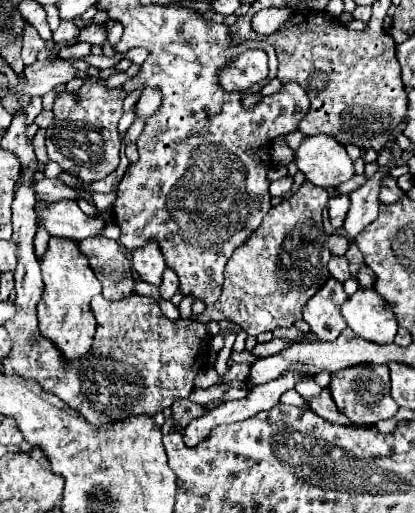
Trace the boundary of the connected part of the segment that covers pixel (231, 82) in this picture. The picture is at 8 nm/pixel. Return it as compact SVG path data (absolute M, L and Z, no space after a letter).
M260 49L247 50L236 61L226 63L218 71L220 85L224 91L246 91L256 83L262 83L268 77L268 57Z

